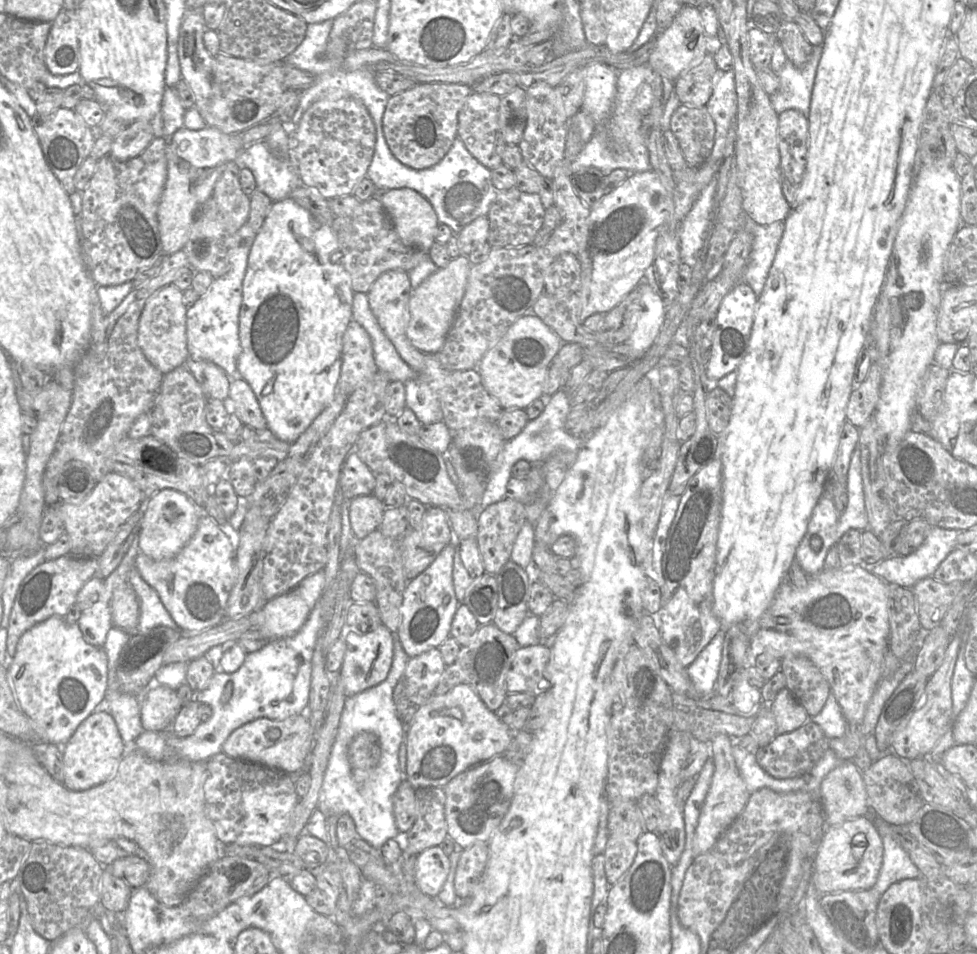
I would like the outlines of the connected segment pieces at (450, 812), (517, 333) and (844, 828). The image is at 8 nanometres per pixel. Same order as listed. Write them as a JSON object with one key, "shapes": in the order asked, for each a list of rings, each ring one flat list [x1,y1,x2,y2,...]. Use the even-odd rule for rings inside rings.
{"shapes":[[[495,756,487,762,463,771,444,787,447,834,463,850,476,842,488,842,507,813,514,792,519,763]],[[524,314,511,324,477,365,482,384,502,409,524,409,543,397,547,371,563,345,539,317]],[[870,815,852,818,837,826,825,827,814,857,811,880,821,895,870,889,877,881,882,861,883,843,873,818]]]}

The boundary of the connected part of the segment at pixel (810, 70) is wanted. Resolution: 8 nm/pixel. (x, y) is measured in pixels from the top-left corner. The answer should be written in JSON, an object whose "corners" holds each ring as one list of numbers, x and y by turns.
{"corners":[[776,35,771,36,775,36,775,38,773,39,773,55,770,69,778,74,780,82,779,90,770,96,772,107,778,115,785,110,795,109,804,114,808,119,816,72,821,59,823,45,813,46,812,55,807,63,802,67,796,67,787,60]]}

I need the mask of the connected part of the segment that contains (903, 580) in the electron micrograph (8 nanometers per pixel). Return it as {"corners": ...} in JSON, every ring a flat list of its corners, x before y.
{"corners":[[931,527,923,543,907,556,893,555,874,566,865,566,886,583,911,589,918,581,931,577,939,564,955,549,961,531]]}

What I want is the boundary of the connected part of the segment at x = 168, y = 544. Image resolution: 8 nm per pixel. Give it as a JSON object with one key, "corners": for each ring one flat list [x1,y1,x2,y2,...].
{"corners":[[170,488,156,492,149,498,140,523,138,536,140,551,158,561,176,556,196,532,199,518,195,505,181,492]]}

